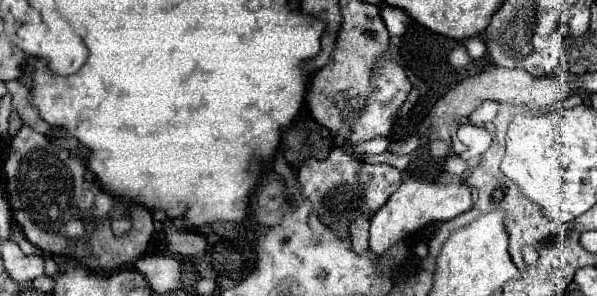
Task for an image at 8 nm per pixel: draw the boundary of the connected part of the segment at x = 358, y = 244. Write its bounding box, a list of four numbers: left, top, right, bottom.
[350,217,370,251]

